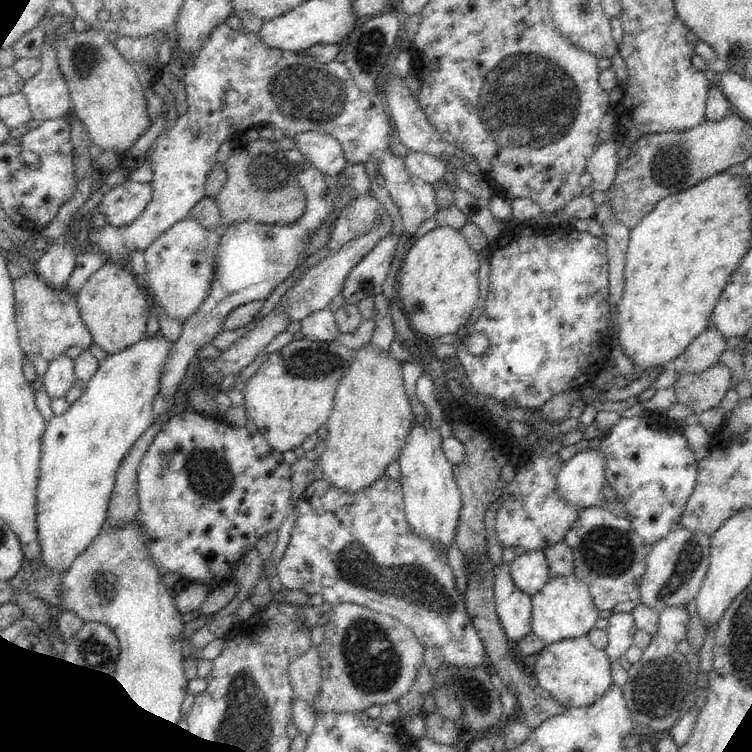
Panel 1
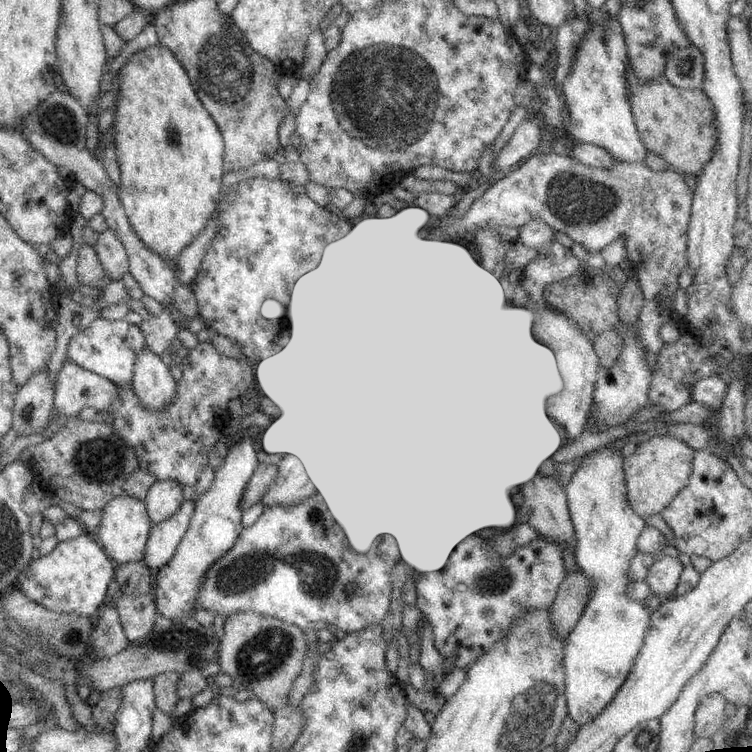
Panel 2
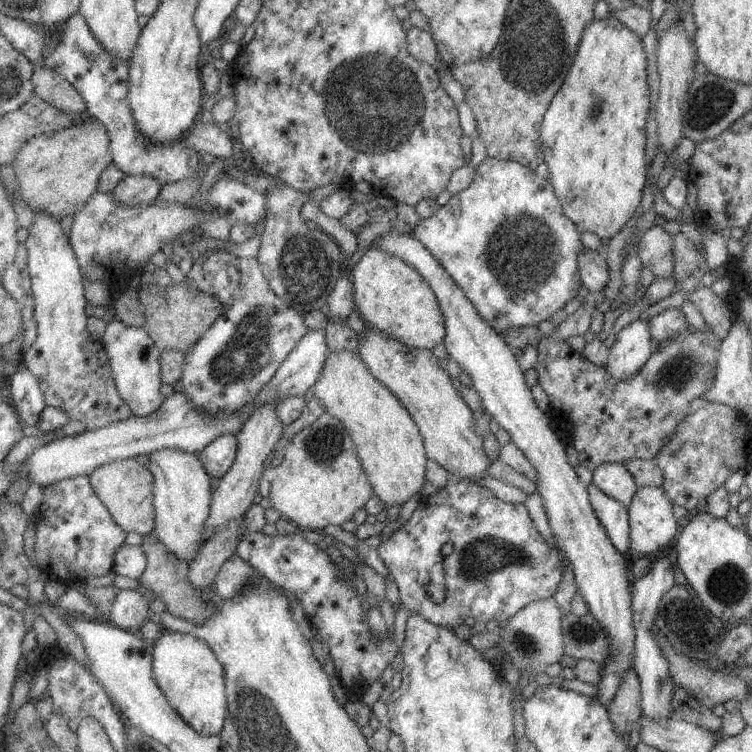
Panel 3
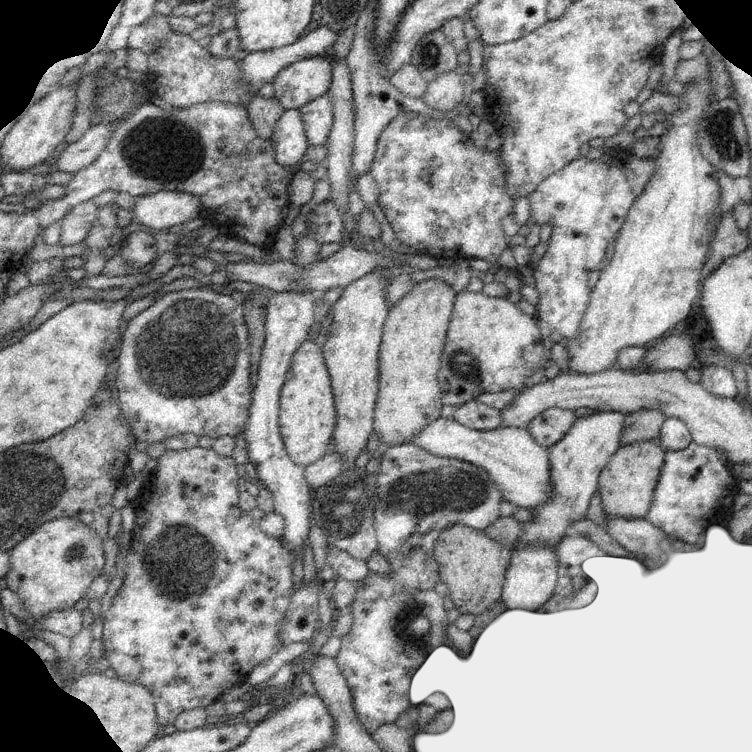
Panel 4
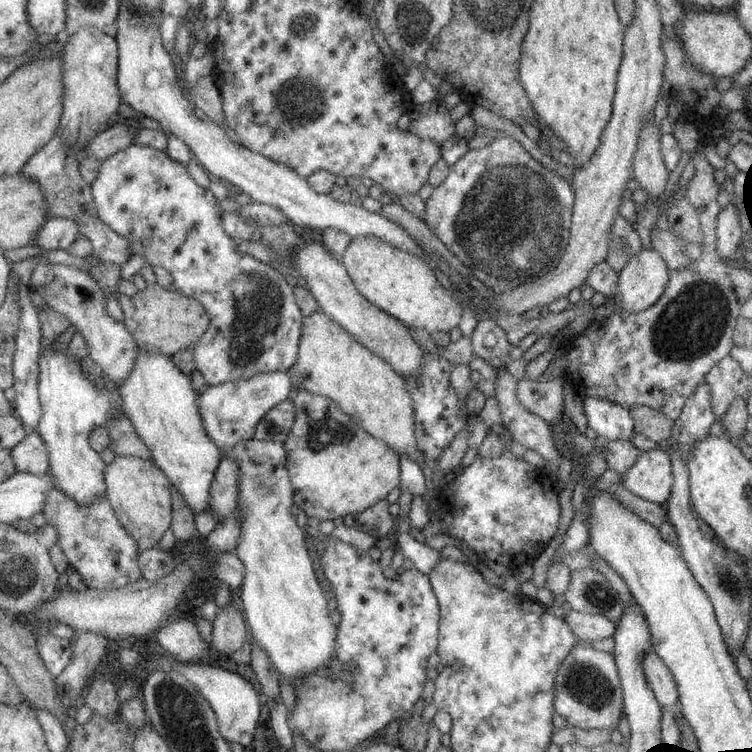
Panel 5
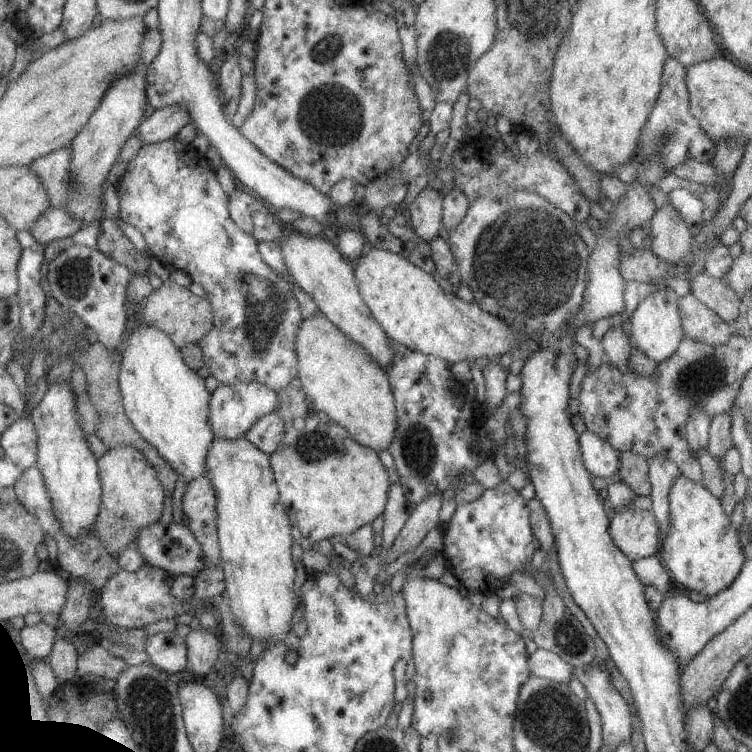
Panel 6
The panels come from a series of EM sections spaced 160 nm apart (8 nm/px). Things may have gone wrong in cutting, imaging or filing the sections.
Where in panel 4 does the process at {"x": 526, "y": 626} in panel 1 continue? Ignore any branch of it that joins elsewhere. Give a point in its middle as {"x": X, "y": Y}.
{"x": 318, "y": 119}

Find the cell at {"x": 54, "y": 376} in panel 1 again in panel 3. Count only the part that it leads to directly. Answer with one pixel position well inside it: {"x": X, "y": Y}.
{"x": 130, "y": 610}

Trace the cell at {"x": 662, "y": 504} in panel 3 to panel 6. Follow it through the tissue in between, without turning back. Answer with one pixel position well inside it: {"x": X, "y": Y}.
{"x": 636, "y": 533}

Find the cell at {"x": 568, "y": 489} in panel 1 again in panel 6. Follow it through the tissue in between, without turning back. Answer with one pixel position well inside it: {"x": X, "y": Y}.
{"x": 657, "y": 330}

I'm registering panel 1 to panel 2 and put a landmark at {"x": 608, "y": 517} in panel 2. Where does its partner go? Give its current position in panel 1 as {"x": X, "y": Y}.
{"x": 131, "y": 367}

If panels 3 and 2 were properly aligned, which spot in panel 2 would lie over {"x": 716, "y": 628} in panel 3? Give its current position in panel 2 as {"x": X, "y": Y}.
{"x": 74, "y": 645}

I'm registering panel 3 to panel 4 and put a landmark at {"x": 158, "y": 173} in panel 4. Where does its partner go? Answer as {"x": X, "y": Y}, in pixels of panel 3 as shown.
{"x": 673, "y": 355}

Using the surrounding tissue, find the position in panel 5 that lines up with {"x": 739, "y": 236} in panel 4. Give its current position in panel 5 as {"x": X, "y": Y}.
{"x": 272, "y": 731}

